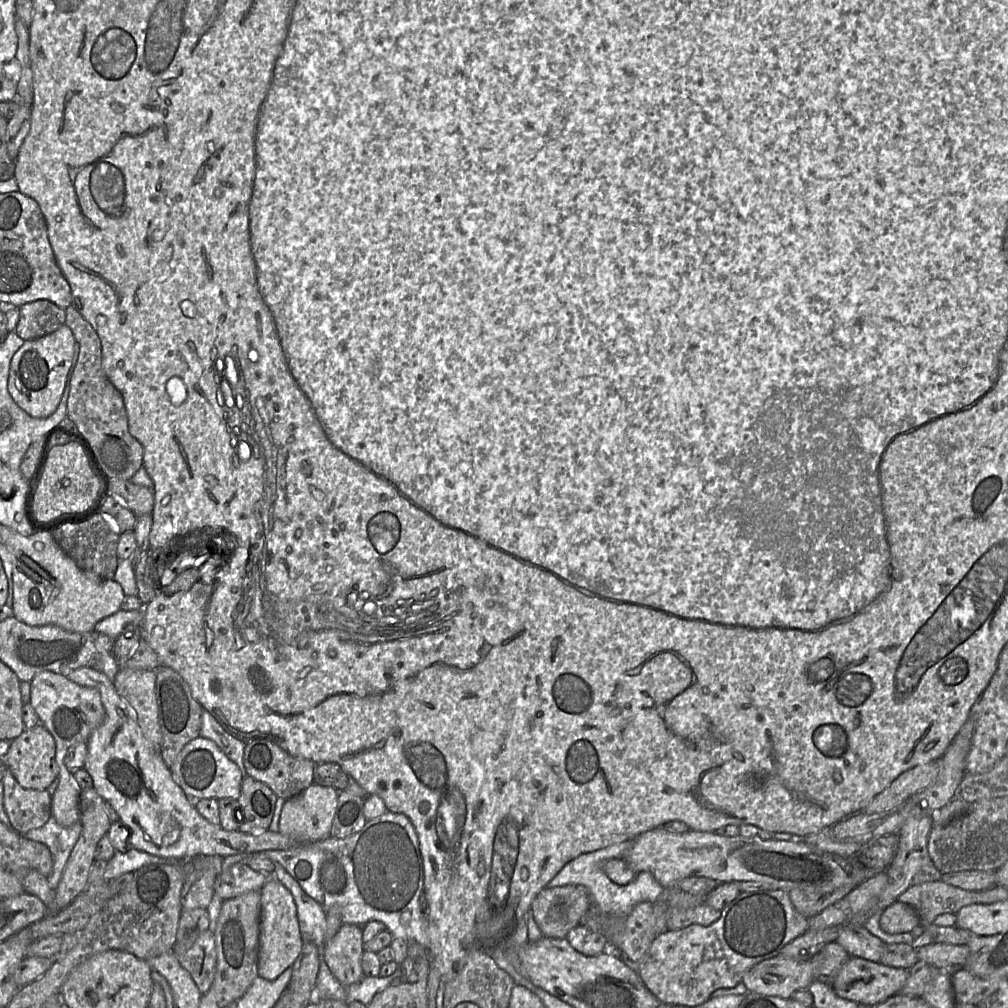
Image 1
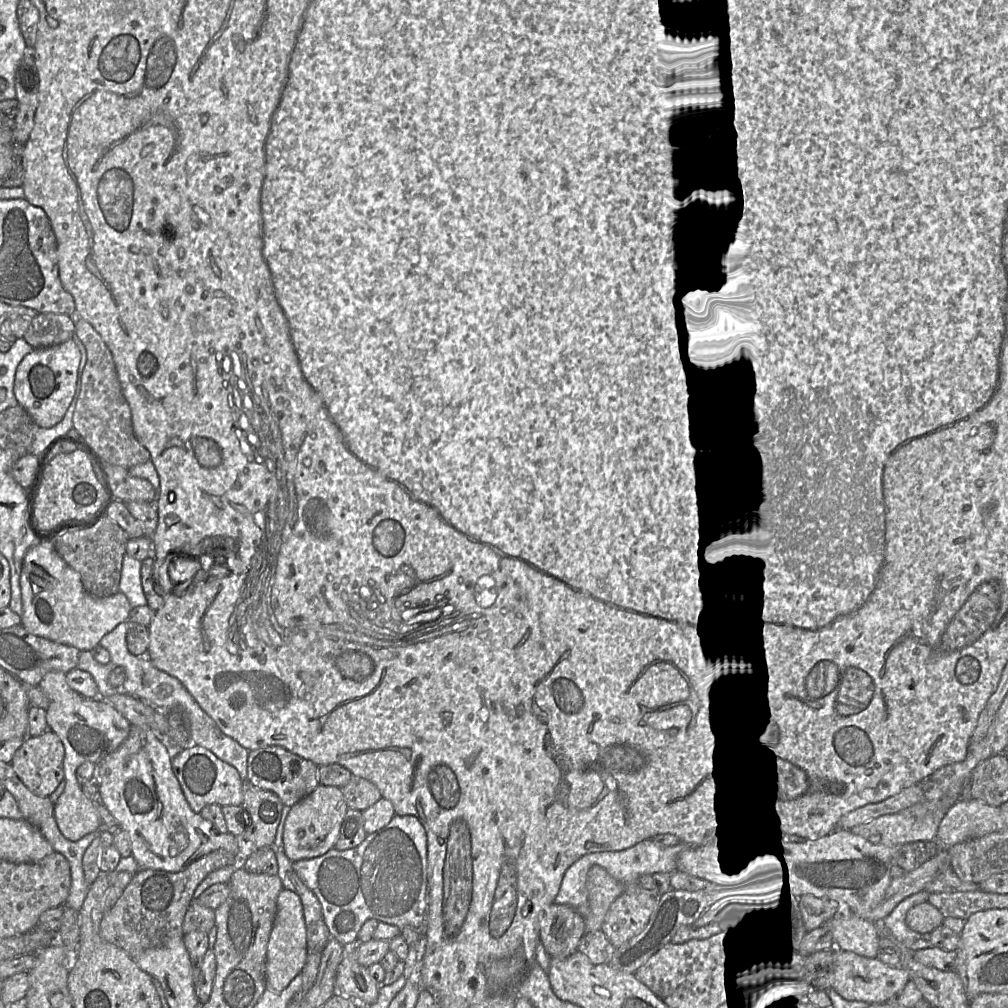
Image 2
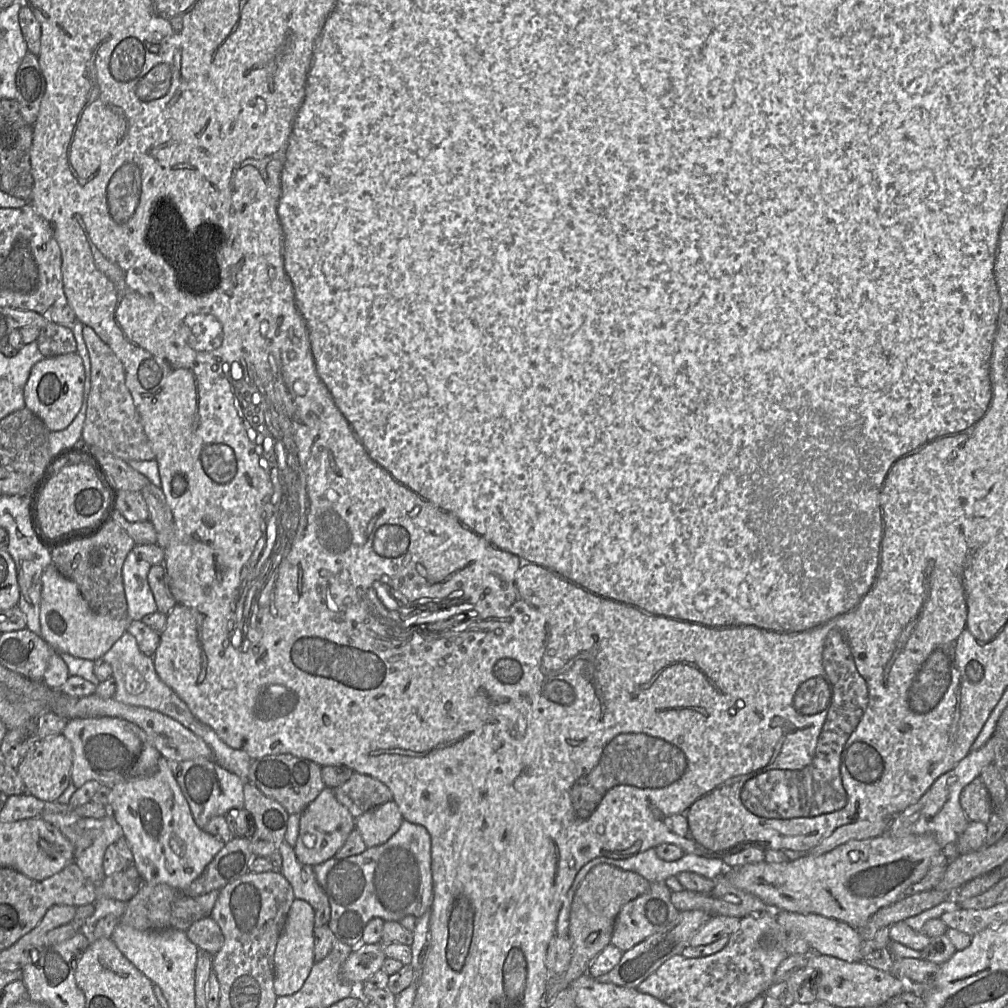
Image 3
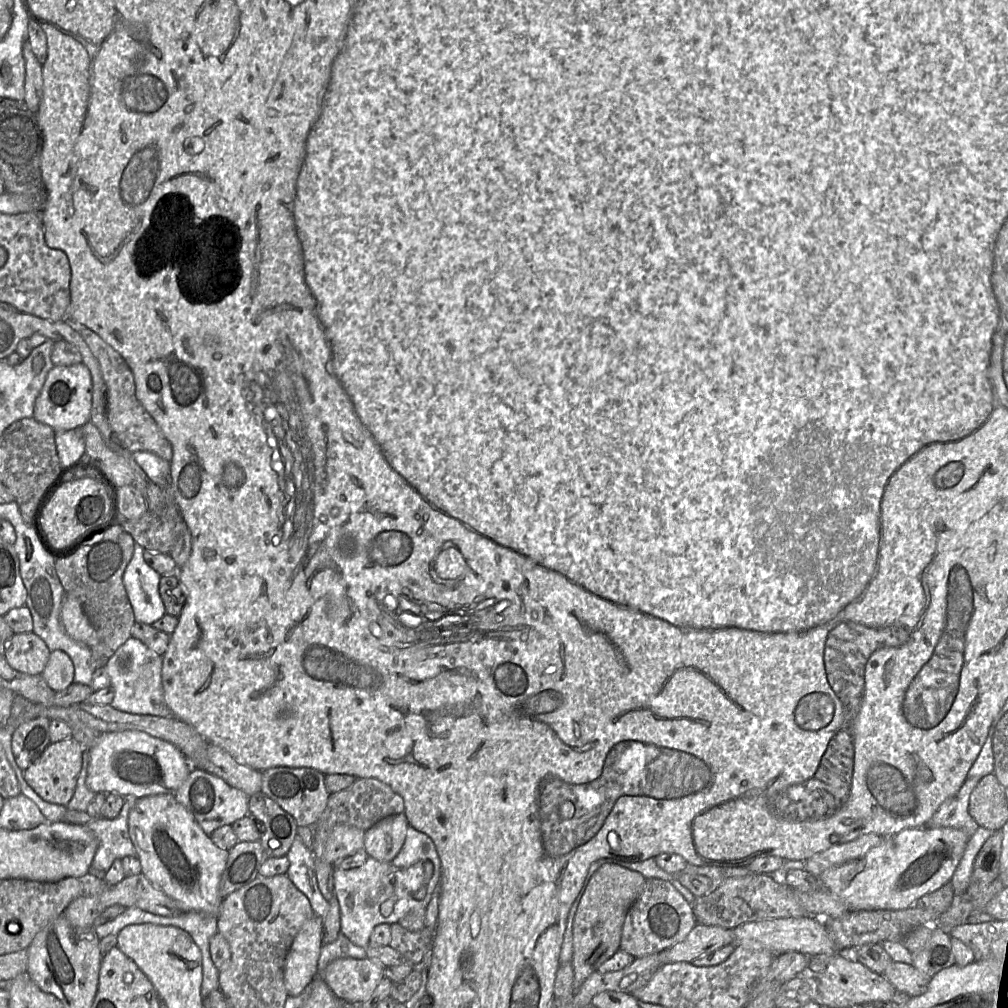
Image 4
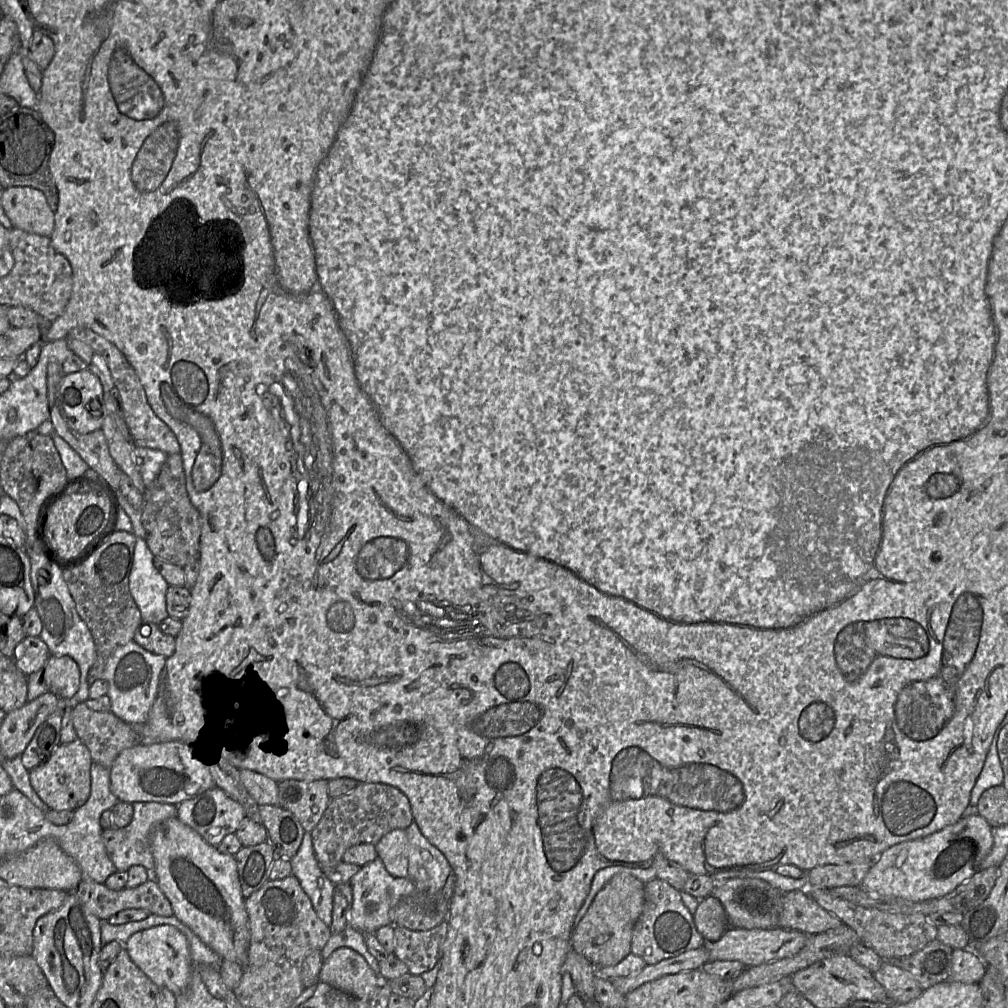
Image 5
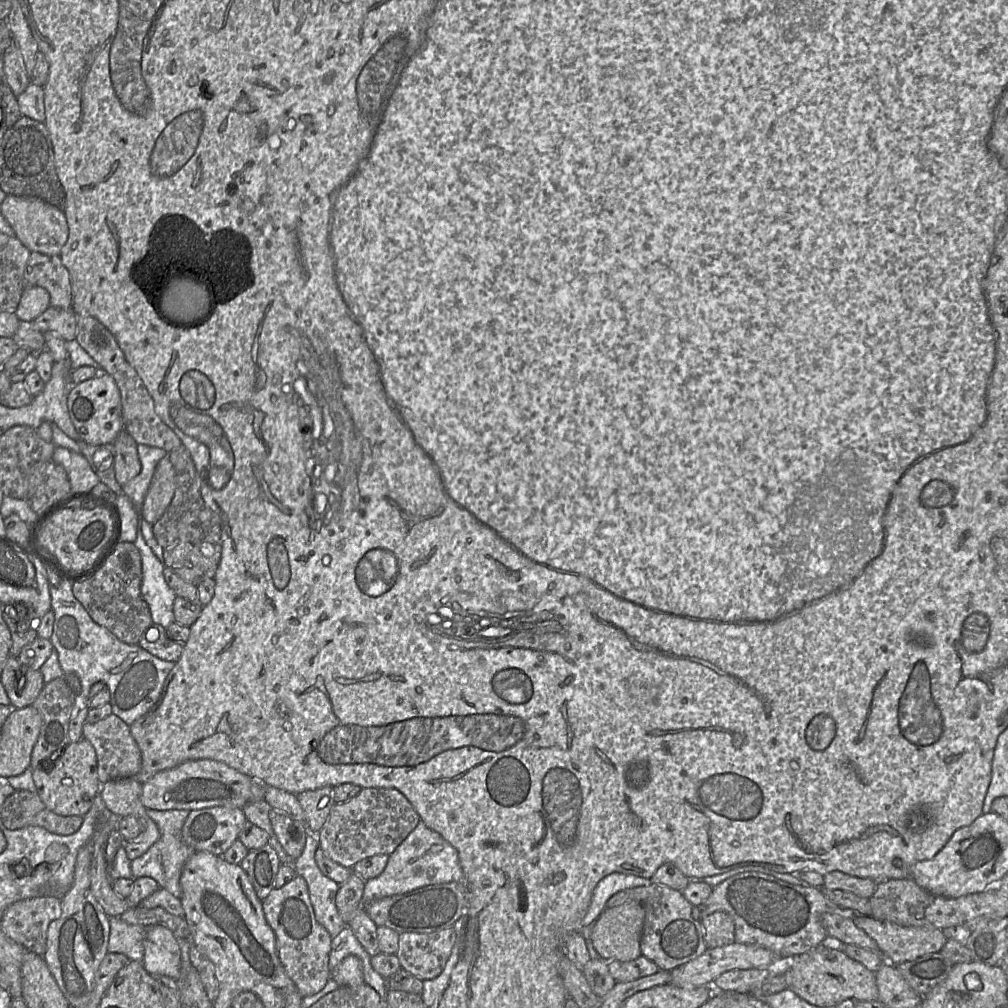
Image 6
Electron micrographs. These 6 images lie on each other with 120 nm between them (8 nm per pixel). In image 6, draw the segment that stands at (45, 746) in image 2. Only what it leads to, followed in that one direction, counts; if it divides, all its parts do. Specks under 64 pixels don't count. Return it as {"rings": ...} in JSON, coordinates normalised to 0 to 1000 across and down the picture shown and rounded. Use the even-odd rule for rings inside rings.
{"rings":[[[86,733],[68,737],[49,762],[36,762],[32,766],[37,787],[52,806],[62,810],[83,810],[92,799],[100,778],[93,740]]]}

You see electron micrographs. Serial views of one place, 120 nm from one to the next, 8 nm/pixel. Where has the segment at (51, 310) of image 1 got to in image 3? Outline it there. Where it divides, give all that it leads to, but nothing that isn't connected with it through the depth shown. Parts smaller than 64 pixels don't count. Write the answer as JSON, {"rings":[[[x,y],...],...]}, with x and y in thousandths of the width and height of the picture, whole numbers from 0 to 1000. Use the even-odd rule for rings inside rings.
{"rings":[[[49,319],[40,326],[37,340],[44,354],[56,354],[76,349],[76,340],[69,324]]]}

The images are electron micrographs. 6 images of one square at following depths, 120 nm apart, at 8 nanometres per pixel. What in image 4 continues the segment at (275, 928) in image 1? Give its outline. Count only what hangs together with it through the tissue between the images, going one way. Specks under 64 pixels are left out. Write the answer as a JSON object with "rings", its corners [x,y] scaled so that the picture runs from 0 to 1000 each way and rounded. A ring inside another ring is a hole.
{"rings":[[[312,908],[293,929],[282,958],[282,975],[287,988],[298,986],[314,968],[319,924],[319,910]]]}

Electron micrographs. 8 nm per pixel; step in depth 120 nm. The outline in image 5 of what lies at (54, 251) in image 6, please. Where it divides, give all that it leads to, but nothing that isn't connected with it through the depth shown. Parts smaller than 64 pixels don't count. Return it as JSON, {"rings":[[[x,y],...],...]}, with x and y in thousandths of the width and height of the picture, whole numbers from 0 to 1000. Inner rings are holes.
{"rings":[[[27,185],[6,187],[1,201],[13,225],[50,236],[54,228],[55,211],[43,190]]]}

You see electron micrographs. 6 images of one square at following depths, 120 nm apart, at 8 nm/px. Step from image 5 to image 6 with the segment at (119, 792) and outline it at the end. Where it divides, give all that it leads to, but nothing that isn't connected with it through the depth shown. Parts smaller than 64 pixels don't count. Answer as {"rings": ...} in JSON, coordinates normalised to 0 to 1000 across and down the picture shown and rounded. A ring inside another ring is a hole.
{"rings":[[[188,754],[177,760],[154,767],[141,777],[141,797],[157,804],[197,804],[221,800],[241,802],[245,797],[262,793],[261,778],[236,766],[219,755]]]}

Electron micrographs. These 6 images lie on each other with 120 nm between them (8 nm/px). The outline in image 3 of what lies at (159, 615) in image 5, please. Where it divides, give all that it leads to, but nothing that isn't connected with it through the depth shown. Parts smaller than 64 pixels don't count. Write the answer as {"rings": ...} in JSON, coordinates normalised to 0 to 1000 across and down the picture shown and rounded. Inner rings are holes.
{"rings":[[[131,546],[126,550],[121,563],[121,574],[126,595],[127,611],[140,615],[145,609],[156,606],[156,600],[147,578],[150,560],[138,555]]]}

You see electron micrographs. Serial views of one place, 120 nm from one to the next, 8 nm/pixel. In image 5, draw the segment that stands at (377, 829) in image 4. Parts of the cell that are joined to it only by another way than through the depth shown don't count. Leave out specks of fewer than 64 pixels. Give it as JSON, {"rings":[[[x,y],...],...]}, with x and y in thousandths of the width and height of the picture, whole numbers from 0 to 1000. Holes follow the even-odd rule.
{"rings":[[[391,822],[382,827],[372,842],[384,862],[392,870],[402,870],[405,866],[405,829],[402,822]]]}

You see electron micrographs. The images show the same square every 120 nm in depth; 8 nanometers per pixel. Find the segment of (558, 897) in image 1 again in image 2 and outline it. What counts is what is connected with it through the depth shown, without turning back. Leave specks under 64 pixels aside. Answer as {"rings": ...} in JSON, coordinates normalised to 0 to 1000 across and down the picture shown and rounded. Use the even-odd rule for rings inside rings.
{"rings":[[[550,895],[535,907],[534,917],[536,934],[547,951],[560,951],[575,942],[580,915],[567,900]]]}

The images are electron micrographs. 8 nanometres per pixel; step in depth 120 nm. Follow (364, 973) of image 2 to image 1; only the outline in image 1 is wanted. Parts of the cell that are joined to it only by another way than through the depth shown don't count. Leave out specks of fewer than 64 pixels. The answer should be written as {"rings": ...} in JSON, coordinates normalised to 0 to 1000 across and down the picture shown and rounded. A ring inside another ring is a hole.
{"rings":[[[339,917],[319,940],[321,953],[341,979],[355,975],[362,969],[358,957],[361,937],[359,919]]]}

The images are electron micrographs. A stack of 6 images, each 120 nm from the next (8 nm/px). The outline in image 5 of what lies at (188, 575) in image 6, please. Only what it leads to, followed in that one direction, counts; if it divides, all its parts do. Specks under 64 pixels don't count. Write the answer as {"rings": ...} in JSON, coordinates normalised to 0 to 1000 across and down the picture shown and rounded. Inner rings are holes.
{"rings":[[[179,449],[167,451],[164,460],[151,480],[150,491],[145,485],[144,494],[140,518],[146,529],[145,540],[152,551],[180,563],[197,556],[199,513],[186,489]]]}

